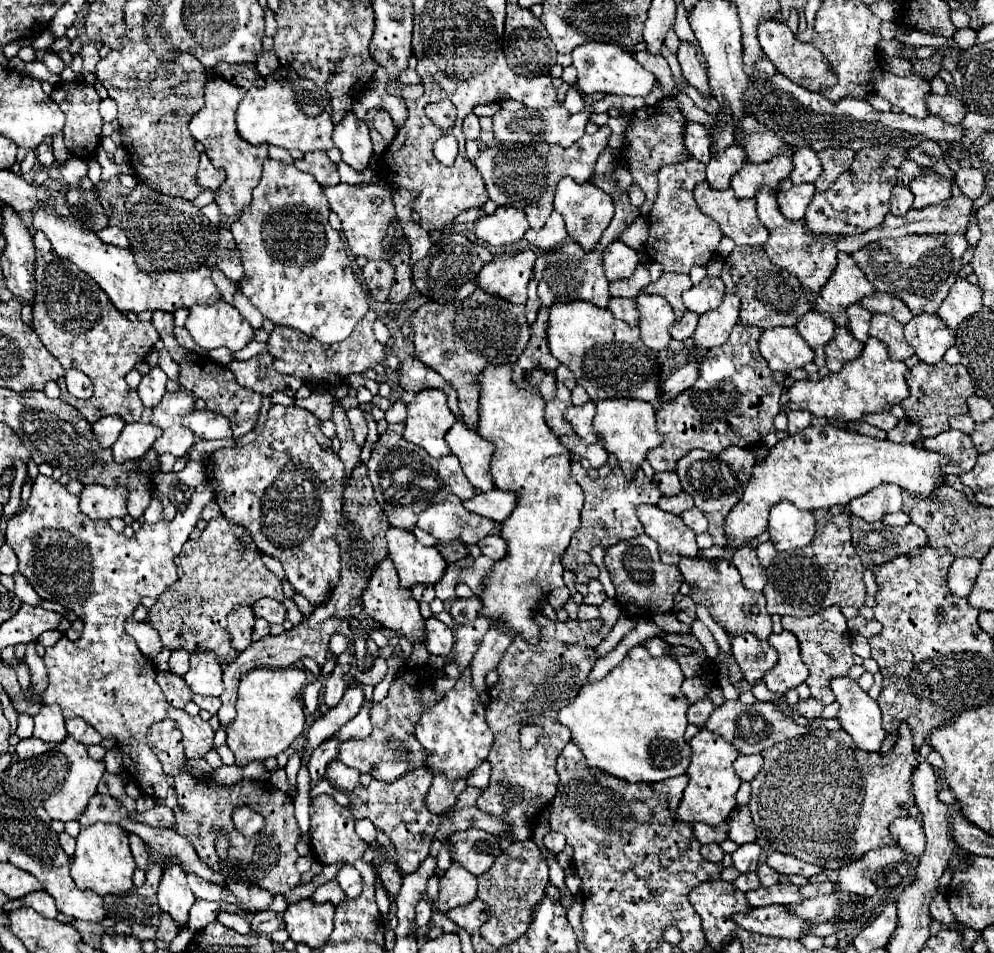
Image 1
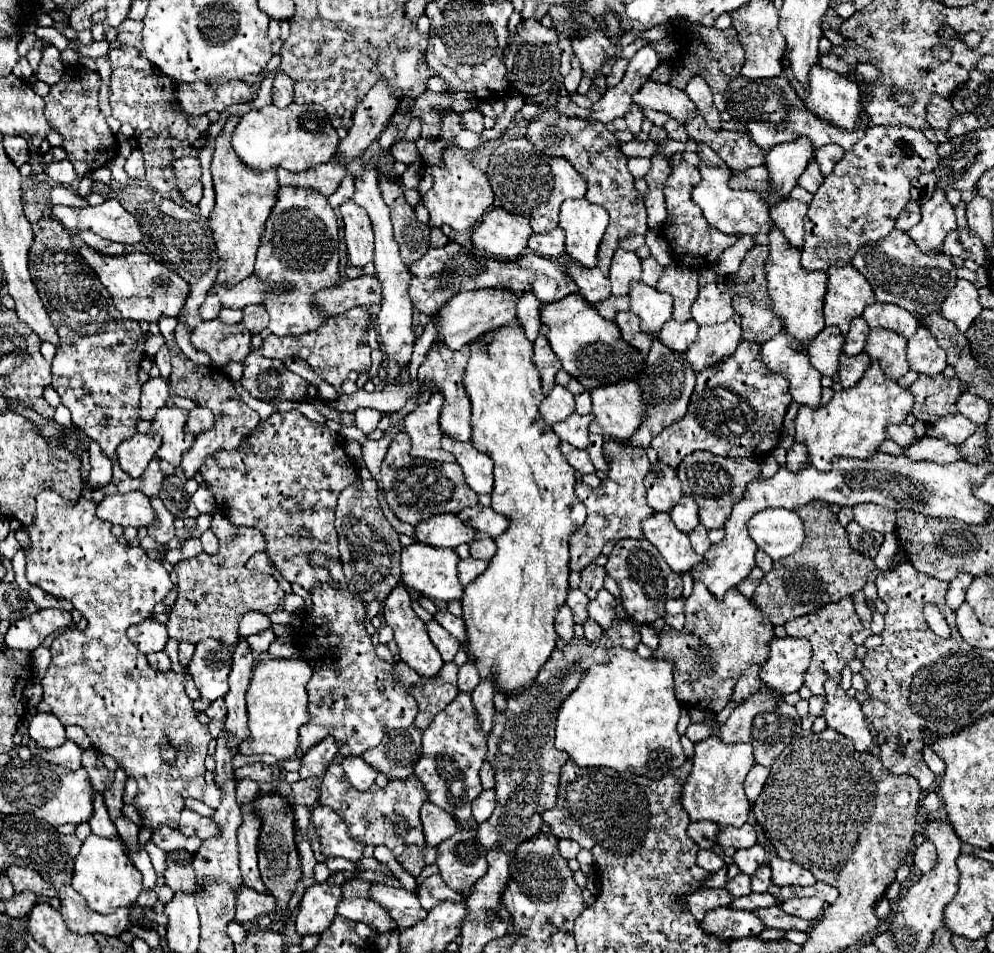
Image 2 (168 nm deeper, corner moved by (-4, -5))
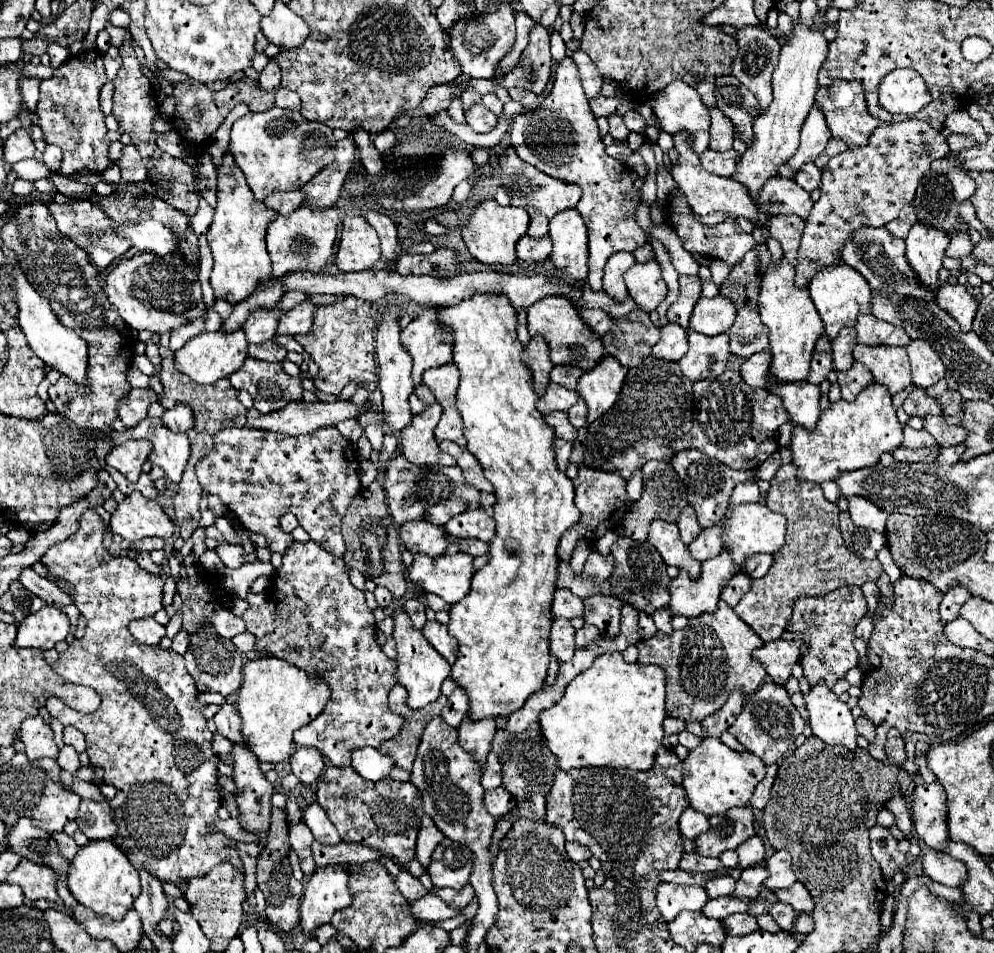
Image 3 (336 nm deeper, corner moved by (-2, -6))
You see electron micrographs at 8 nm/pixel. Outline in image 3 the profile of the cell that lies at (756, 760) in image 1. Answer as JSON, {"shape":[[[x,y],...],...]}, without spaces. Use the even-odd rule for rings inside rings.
{"shape":[[[777,764],[767,766],[765,778],[755,786],[755,792],[753,792],[753,796],[751,796],[751,808],[763,810],[763,806],[765,806],[767,800],[769,800],[769,790],[771,790],[771,786],[773,786],[775,774],[777,774]]]}

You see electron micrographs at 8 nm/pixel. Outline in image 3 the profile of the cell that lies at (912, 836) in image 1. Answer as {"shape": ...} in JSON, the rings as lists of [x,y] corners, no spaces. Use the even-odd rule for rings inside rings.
{"shape":[[[927,850],[923,856],[923,876],[929,876],[931,880],[957,888],[957,882],[963,882],[965,870],[963,862],[955,862],[949,858],[949,854],[939,854],[935,850]]]}

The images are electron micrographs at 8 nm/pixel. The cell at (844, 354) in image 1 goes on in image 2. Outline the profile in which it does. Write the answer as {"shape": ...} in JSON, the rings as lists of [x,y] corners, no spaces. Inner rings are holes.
{"shape":[[[859,353],[855,357],[841,355],[839,357],[839,379],[841,379],[841,385],[845,389],[857,385],[857,381],[863,377],[863,373],[867,371],[869,365],[871,365],[871,361],[869,361],[869,357],[865,353]]]}

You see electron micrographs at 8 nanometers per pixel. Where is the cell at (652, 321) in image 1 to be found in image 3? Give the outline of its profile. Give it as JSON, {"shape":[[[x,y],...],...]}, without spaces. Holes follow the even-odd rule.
{"shape":[[[657,262],[635,264],[625,274],[625,284],[629,296],[635,300],[635,306],[643,312],[655,312],[667,296],[667,286],[661,278]]]}

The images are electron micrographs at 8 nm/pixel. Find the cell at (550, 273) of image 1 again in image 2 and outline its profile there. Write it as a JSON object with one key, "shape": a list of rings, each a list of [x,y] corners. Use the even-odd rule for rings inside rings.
{"shape":[[[547,109],[539,117],[531,119],[527,123],[525,131],[527,141],[533,143],[537,153],[545,157],[565,157],[575,169],[585,177],[587,181],[587,193],[585,199],[589,203],[597,203],[607,209],[611,215],[611,223],[625,223],[625,225],[609,225],[603,241],[599,245],[599,255],[597,255],[597,265],[593,269],[585,269],[577,263],[567,265],[569,275],[575,279],[581,295],[589,303],[603,301],[611,293],[611,283],[609,283],[609,265],[611,257],[617,249],[639,249],[645,245],[645,233],[647,233],[647,215],[645,215],[645,205],[641,193],[633,185],[633,175],[627,169],[627,157],[619,149],[619,141],[615,135],[603,125],[603,123],[589,123],[587,119],[581,117],[569,117],[559,113],[557,109]]]}

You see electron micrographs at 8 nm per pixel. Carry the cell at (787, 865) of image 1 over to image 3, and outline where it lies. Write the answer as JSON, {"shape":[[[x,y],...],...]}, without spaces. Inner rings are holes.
{"shape":[[[775,852],[769,860],[767,860],[767,870],[769,870],[769,878],[765,880],[765,886],[769,890],[781,890],[781,888],[789,888],[797,882],[795,874],[793,874],[793,866],[791,866],[791,856],[787,852]]]}

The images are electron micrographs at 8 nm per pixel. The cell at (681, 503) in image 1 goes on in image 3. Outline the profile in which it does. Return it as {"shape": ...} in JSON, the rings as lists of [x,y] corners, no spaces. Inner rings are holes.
{"shape":[[[689,504],[681,510],[679,520],[677,520],[677,526],[679,526],[679,532],[681,532],[681,540],[685,544],[689,544],[701,532],[701,526],[699,526],[699,522],[695,518],[695,510]]]}

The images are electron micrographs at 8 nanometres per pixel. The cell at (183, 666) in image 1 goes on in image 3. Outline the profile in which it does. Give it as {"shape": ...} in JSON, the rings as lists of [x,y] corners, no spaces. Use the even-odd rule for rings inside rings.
{"shape":[[[181,630],[181,632],[173,638],[173,646],[171,646],[171,648],[173,648],[177,654],[183,656],[183,654],[187,652],[187,646],[189,646],[189,634]]]}

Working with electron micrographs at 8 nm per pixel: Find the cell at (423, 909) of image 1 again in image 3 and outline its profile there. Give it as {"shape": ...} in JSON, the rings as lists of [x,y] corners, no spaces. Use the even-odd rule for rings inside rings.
{"shape":[[[467,884],[463,890],[451,890],[451,888],[431,888],[431,894],[437,894],[443,902],[447,902],[451,908],[455,908],[455,910],[461,910],[461,908],[465,908],[471,900],[473,900],[473,896],[475,896],[475,892],[473,892],[473,886],[471,884]]]}

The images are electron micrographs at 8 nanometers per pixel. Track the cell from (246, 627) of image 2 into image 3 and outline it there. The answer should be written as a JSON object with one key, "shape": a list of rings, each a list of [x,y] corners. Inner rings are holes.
{"shape":[[[219,608],[215,612],[215,618],[211,618],[211,624],[215,626],[217,634],[223,636],[223,638],[227,638],[227,640],[231,640],[237,634],[241,634],[241,632],[247,630],[245,622],[239,616],[235,616],[231,610],[227,610],[227,608]]]}

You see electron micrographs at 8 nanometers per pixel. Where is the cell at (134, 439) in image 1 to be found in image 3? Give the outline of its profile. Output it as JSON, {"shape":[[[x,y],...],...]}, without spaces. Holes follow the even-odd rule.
{"shape":[[[127,440],[107,454],[107,464],[117,468],[129,482],[135,482],[141,474],[141,466],[151,452],[151,442],[147,440]]]}

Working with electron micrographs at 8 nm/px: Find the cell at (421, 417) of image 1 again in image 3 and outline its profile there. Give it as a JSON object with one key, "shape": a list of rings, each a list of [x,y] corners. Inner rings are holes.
{"shape":[[[433,402],[433,404],[429,404],[421,414],[413,416],[413,418],[411,418],[411,424],[407,424],[407,426],[399,432],[399,450],[401,450],[401,454],[403,454],[411,464],[455,464],[455,460],[453,460],[449,454],[441,452],[441,450],[439,450],[439,444],[435,442],[433,430],[435,430],[439,418],[441,418],[441,406],[439,406],[439,402]]]}

